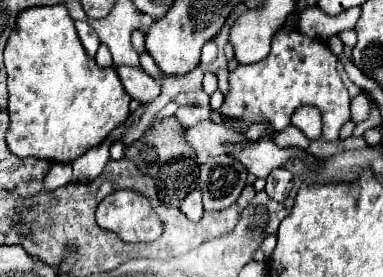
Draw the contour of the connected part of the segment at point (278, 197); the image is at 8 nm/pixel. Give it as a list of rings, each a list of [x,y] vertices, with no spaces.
[[[284,167],[274,169],[268,179],[266,179],[266,189],[270,199],[274,201],[284,201],[288,197],[288,193],[292,191],[292,173],[286,171]]]

